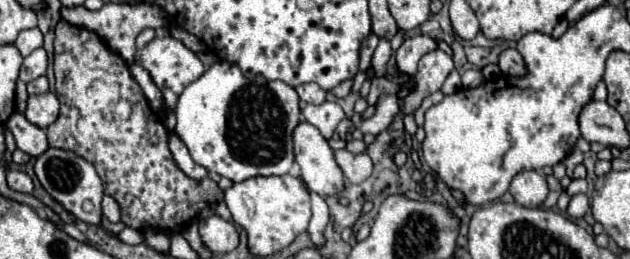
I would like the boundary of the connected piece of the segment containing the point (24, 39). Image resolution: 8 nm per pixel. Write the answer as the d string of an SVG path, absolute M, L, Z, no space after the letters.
M30 28L30 30L22 30L16 38L16 48L20 50L22 56L28 56L32 50L42 46L42 32L38 28Z

